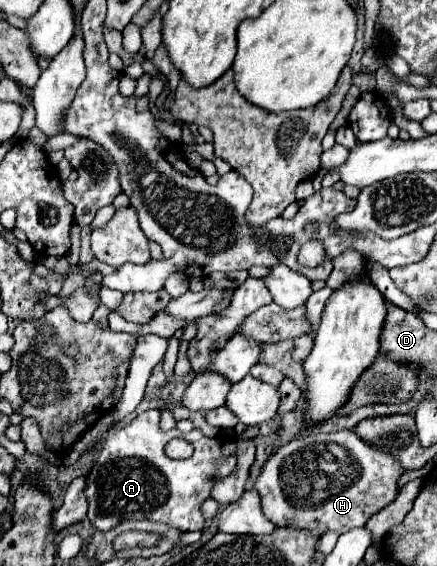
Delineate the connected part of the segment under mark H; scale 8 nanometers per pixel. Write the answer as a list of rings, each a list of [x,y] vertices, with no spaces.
[[[340,430],[334,434],[310,432],[306,436],[296,436],[290,444],[282,446],[274,456],[268,458],[254,482],[254,490],[260,494],[262,514],[276,526],[310,530],[314,536],[322,536],[330,530],[344,534],[346,530],[364,526],[370,516],[396,500],[398,480],[402,474],[404,468],[386,448],[362,442],[362,438],[354,430]]]

